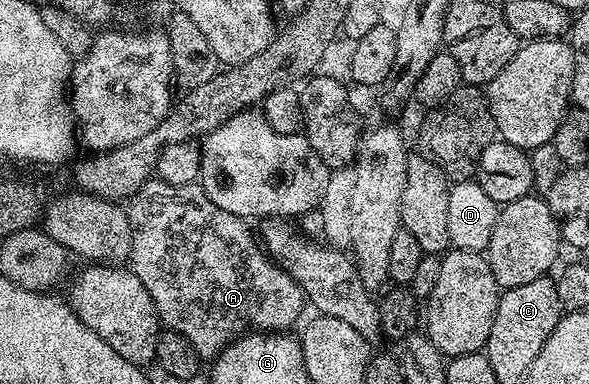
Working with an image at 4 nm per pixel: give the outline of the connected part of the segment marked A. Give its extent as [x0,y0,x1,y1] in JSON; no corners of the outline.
[127,178,307,361]

